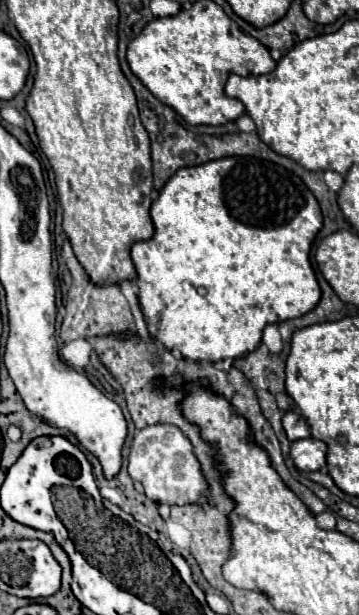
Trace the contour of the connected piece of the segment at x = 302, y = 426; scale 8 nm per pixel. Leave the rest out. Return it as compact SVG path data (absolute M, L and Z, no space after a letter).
M286 411L286 415L282 417L282 425L284 425L284 431L286 431L286 435L288 435L290 441L310 437L308 423L306 423L304 417L302 417L300 413L296 413L296 411Z

